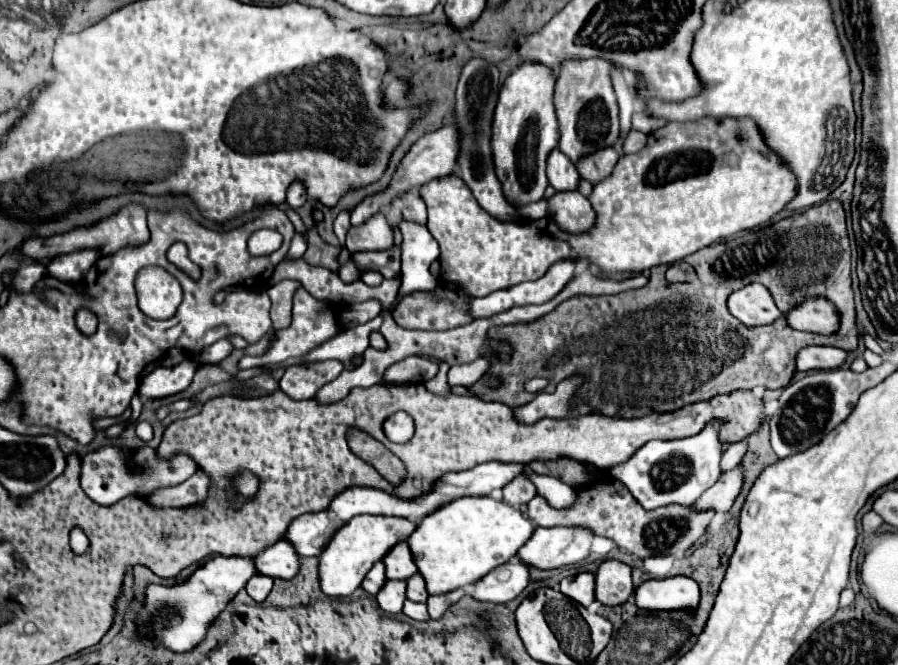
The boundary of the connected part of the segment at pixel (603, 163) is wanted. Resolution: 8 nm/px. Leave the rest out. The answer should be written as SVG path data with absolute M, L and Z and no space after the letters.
M604 147L600 151L594 151L590 155L584 155L576 161L576 169L580 173L582 179L588 179L590 183L596 183L598 179L604 179L612 173L616 161L618 161L618 153L614 147Z

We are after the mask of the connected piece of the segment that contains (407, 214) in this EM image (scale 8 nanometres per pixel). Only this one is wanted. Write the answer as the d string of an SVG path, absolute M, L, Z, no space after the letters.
M406 191L402 195L402 215L406 221L416 221L416 223L426 223L426 205L424 201L414 193L414 191Z

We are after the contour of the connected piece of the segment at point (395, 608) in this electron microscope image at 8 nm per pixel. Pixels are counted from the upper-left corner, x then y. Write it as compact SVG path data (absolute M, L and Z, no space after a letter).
M388 581L376 595L376 601L390 615L402 613L406 601L406 581Z

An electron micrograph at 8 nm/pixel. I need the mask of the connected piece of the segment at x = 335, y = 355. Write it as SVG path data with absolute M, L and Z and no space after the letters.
M378 315L376 319L372 319L370 323L364 325L356 325L352 329L344 329L340 331L334 339L322 343L320 347L316 347L314 351L310 351L306 357L302 359L290 359L288 363L300 363L300 361L326 361L326 359L338 359L344 363L346 369L354 369L352 367L352 359L356 355L362 355L368 347L368 335L374 329L380 329L382 325L382 315Z

